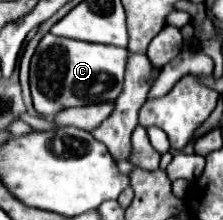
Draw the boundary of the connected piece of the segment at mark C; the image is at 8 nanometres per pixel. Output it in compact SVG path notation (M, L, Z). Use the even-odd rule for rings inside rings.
M47 33L31 59L31 95L41 117L55 115L67 107L83 107L115 101L123 91L129 51L123 47L87 43Z

